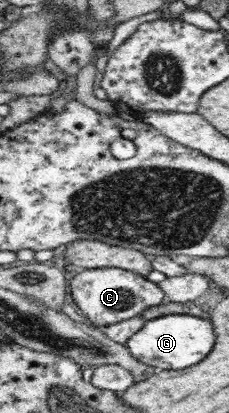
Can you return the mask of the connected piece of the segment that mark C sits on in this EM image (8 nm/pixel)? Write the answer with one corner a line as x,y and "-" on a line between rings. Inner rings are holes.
117,267
84,269
69,281
69,292
81,312
95,325
108,325
137,317
143,310
167,301
161,287
145,275

